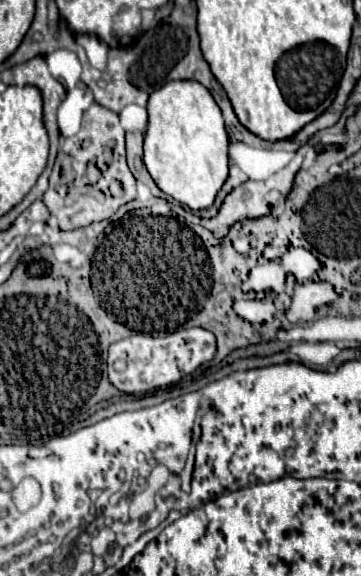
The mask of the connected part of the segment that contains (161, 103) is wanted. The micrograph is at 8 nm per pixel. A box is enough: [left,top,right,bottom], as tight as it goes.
[145,81,229,211]

